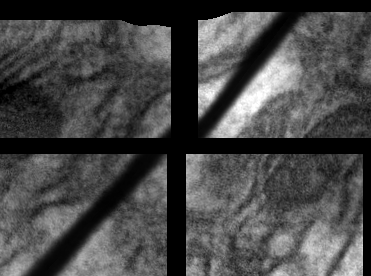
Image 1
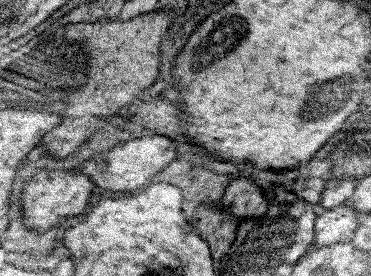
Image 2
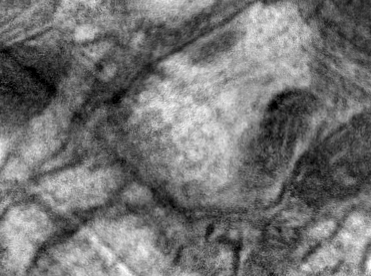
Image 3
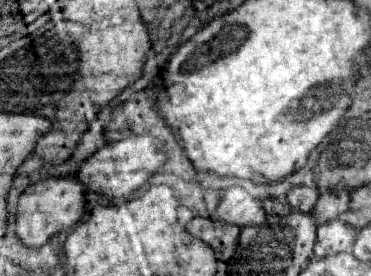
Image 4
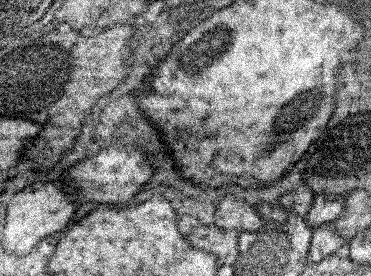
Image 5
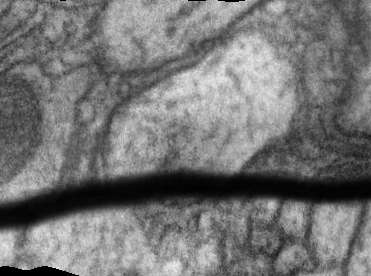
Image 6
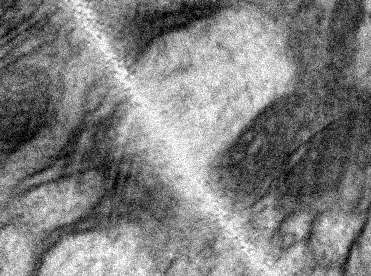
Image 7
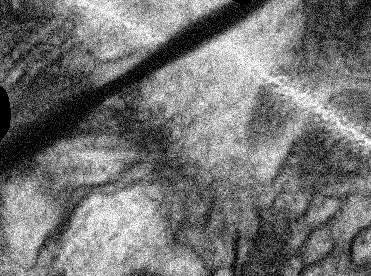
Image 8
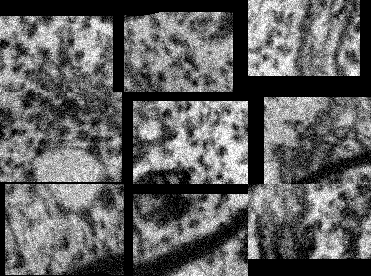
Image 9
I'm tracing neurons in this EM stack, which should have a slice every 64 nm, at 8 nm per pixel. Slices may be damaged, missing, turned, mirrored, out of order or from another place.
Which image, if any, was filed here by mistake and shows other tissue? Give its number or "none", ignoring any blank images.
9

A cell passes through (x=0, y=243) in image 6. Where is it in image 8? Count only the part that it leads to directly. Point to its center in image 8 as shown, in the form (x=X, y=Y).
(x=30, y=212)

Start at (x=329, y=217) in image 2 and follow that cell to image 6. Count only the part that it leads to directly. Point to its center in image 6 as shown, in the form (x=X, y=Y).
(x=295, y=257)

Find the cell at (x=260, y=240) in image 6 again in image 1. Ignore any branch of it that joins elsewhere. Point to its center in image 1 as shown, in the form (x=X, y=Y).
(x=245, y=250)

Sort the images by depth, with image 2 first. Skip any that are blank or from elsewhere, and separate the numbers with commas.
2, 4, 5, 8, 3, 1, 7, 6

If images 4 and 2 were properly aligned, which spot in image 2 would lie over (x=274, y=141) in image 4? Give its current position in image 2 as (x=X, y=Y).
(x=277, y=140)

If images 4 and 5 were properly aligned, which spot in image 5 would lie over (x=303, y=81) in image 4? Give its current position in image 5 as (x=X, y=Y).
(x=301, y=82)

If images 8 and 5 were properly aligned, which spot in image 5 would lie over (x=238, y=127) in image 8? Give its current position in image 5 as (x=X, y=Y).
(x=244, y=149)

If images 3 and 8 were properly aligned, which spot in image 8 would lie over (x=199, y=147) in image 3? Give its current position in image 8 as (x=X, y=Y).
(x=195, y=133)

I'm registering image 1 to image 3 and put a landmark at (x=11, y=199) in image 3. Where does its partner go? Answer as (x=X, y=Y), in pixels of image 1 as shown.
(x=19, y=237)

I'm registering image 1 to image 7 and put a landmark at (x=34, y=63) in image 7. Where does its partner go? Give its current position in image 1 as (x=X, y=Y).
(x=32, y=92)

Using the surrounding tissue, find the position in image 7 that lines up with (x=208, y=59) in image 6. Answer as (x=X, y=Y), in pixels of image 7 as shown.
(x=198, y=26)

